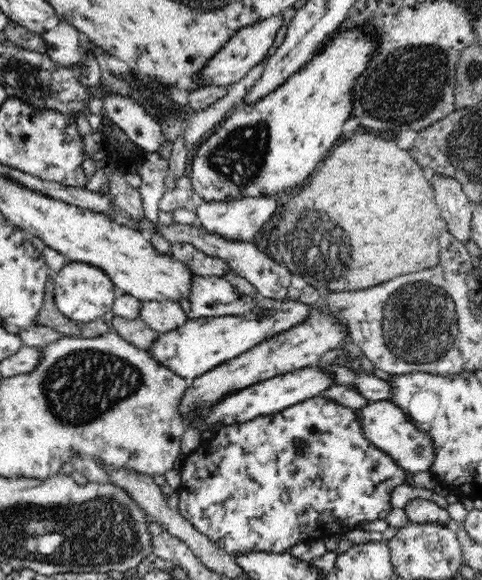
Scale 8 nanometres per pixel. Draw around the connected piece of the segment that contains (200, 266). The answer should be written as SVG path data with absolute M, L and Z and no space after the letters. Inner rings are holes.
M173 243L170 251L173 258L183 261L193 274L199 276L224 277L227 272L231 272L229 263L221 257L213 257L195 248L193 243Z

